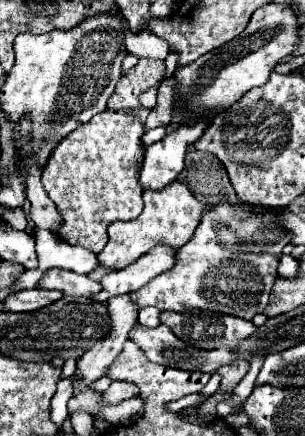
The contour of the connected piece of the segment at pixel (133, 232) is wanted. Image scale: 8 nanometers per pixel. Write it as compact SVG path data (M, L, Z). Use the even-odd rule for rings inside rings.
M180 181L170 183L162 191L144 191L144 211L140 217L134 221L114 221L108 227L108 243L98 253L100 265L108 269L122 269L132 265L138 257L146 255L152 247L168 245L180 249L192 239L204 209L206 207L196 197L192 197L188 187L184 187Z

